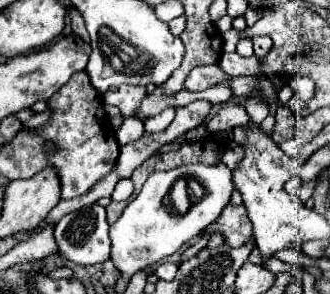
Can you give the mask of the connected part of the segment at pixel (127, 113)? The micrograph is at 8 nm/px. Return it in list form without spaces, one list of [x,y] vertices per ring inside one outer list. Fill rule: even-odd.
[[[123,85],[117,91],[107,91],[103,95],[103,101],[119,107],[121,113],[123,113],[123,117],[131,117],[131,115],[135,115],[135,111],[137,111],[139,103],[143,101],[145,93],[147,93],[145,87],[139,87],[139,85]]]

